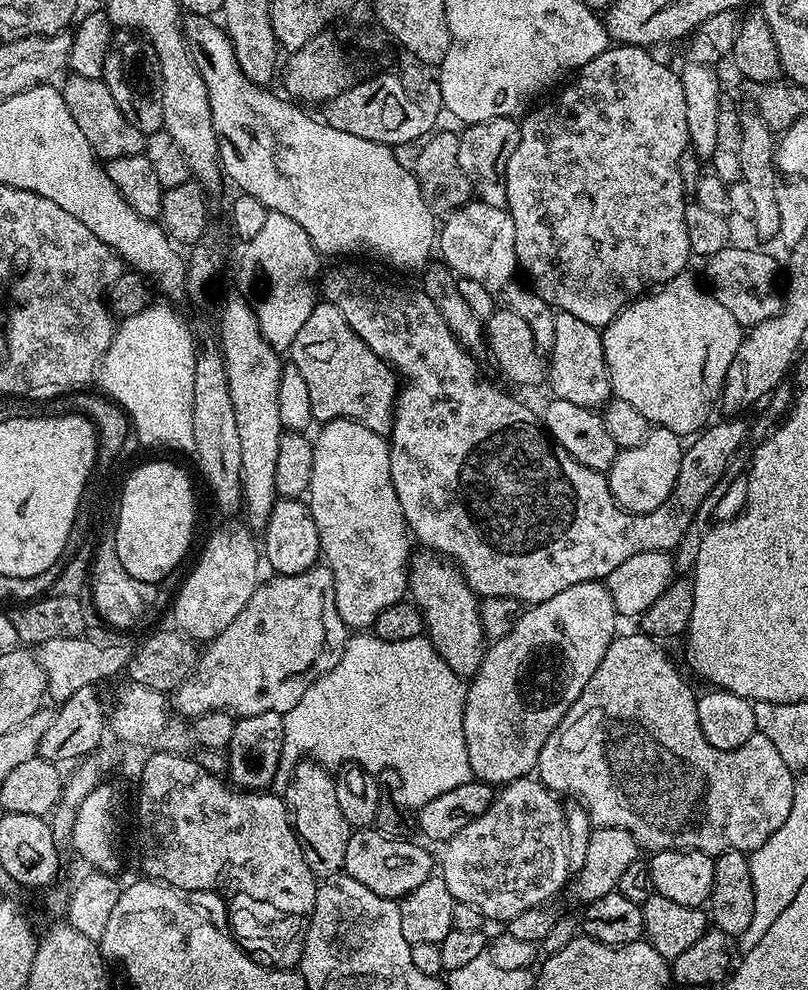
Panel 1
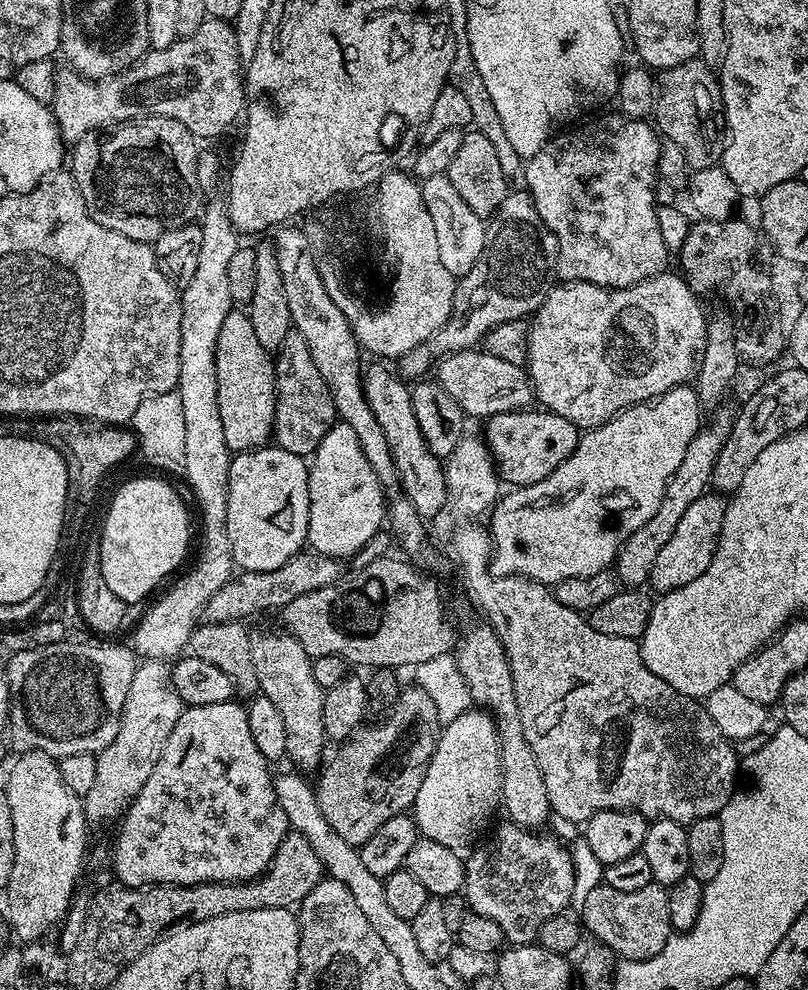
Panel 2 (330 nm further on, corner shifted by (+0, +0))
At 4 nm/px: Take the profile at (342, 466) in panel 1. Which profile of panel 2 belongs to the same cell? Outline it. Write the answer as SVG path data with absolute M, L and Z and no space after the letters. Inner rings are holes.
M343 422L333 424L326 438L318 442L312 453L308 464L308 489L310 518L307 543L313 552L335 558L355 557L385 527L384 487L370 462L366 462L366 454L362 454L354 430Z

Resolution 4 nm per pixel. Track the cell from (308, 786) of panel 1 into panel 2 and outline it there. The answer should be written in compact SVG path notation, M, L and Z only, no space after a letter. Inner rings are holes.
M283 630L277 632L264 632L252 641L252 653L254 654L254 674L258 674L260 683L259 691L270 702L274 702L278 714L282 714L282 722L286 725L286 756L293 760L295 767L301 773L312 774L321 767L320 755L324 752L326 737L324 723L322 722L322 702L324 701L325 688L314 682L314 670L312 669L313 657L306 654L304 647L292 636Z

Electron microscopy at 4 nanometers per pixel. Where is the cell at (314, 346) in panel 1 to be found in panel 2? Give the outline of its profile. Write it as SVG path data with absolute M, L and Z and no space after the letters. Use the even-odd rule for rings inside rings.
M293 330L286 334L280 351L275 353L274 363L276 365L276 409L272 435L275 447L290 450L290 454L311 457L318 442L326 438L326 434L338 420L336 407L330 398L330 390L322 374L318 374L318 366L314 366L314 358L310 358L306 338L302 338L302 334L298 331Z

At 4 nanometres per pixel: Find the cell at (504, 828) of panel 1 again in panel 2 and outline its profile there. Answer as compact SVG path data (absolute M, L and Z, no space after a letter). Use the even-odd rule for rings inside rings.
M504 822L504 825L493 834L492 841L489 844L482 845L472 857L469 855L464 865L464 887L462 889L462 895L467 900L469 909L477 912L482 918L490 918L490 922L498 922L505 941L512 946L533 943L539 937L542 922L561 915L567 909L564 907L569 907L572 904L572 895L574 894L574 862L572 861L571 851L567 847L563 848L554 837L540 835L544 834L536 830L519 828L517 824L511 822Z

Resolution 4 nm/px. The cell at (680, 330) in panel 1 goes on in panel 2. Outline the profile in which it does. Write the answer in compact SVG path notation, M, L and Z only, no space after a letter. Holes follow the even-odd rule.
M665 270L658 276L651 276L648 280L632 285L631 288L603 288L597 284L582 284L579 282L557 283L531 317L528 330L526 371L532 378L535 399L539 403L541 400L544 403L541 405L547 411L566 418L581 430L587 430L602 426L630 406L641 404L644 400L652 400L666 390L676 388L680 384L689 383L695 377L696 370L700 366L700 358L704 354L706 338L708 337L708 320L706 315L704 316L704 308L700 305L699 298L692 293L693 285L683 275L680 276L675 276L672 270Z

